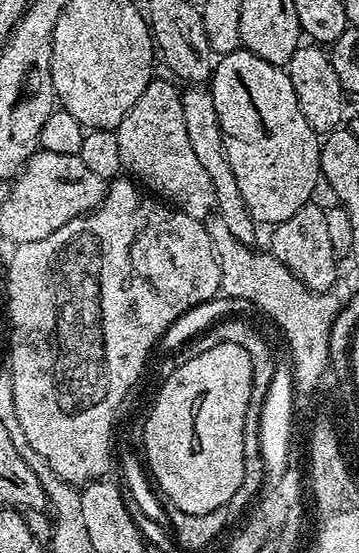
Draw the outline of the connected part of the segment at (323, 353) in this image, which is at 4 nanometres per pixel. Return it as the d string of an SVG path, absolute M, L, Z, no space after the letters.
M210 212L203 224L219 259L221 293L257 304L267 316L273 317L274 323L285 332L285 341L294 356L291 361L296 392L309 395L309 381L313 381L313 377L319 377L317 373L324 378L330 368L329 336L333 318L337 316L339 308L336 292L314 292L284 262L273 256L272 252L256 253L252 244L233 234L220 213Z

